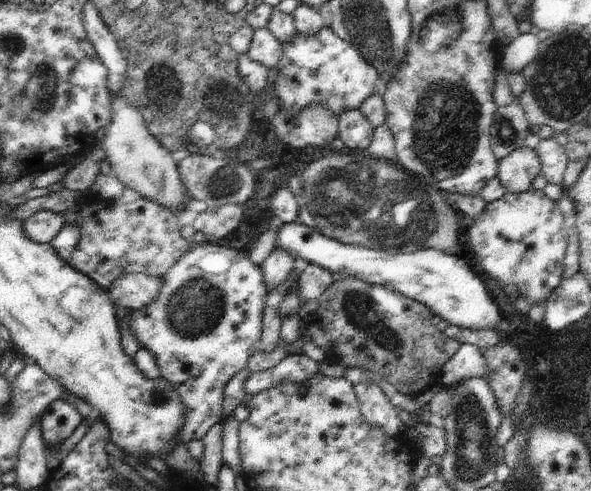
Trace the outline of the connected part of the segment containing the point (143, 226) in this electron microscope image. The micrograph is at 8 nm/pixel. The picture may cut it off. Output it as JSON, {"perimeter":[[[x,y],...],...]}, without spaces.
{"perimeter":[[[81,197],[75,209],[59,215],[65,223],[81,227],[81,237],[67,263],[107,291],[121,275],[143,273],[149,277],[163,277],[175,261],[189,251],[189,241],[179,235],[181,225],[177,223],[177,215],[151,199],[137,199],[127,205],[117,201],[105,205],[95,203],[93,197]]]}

